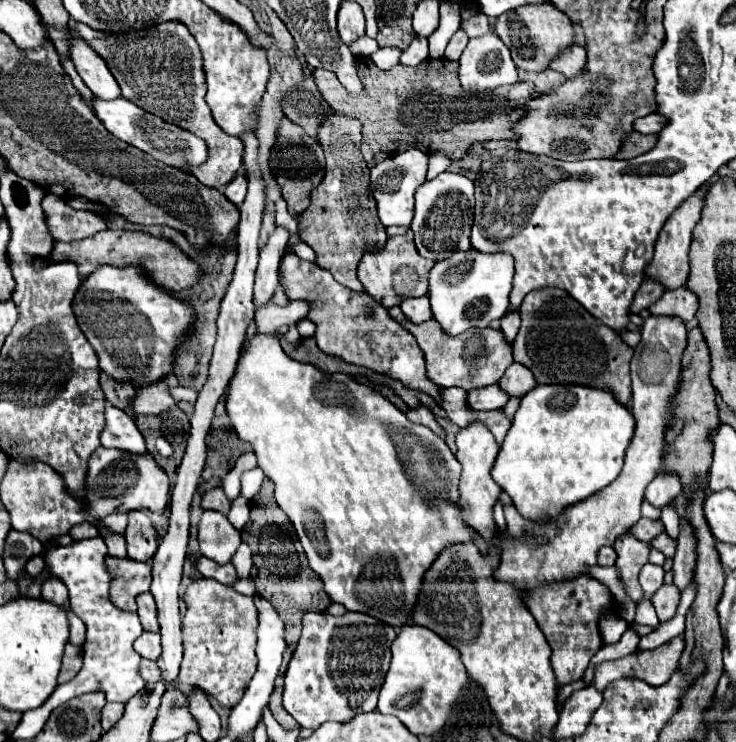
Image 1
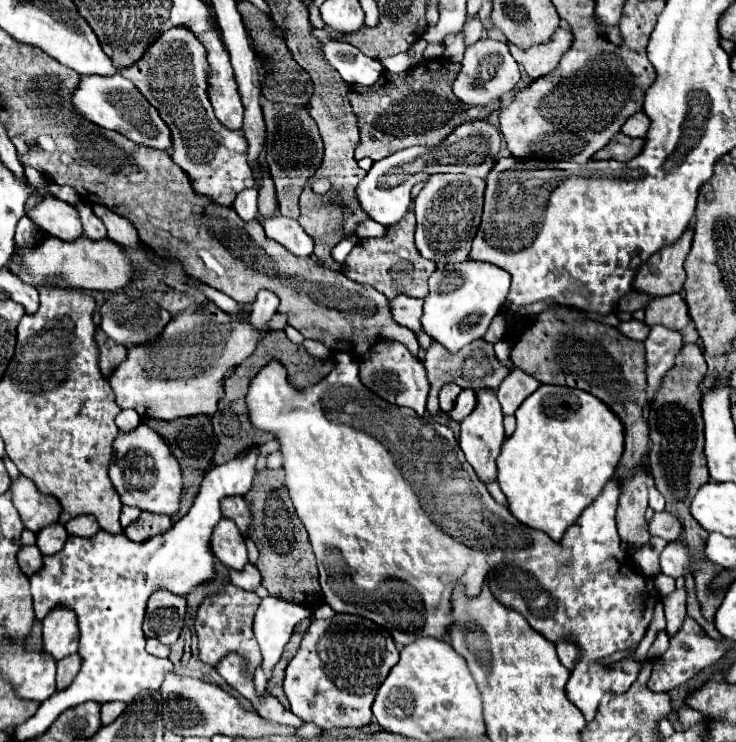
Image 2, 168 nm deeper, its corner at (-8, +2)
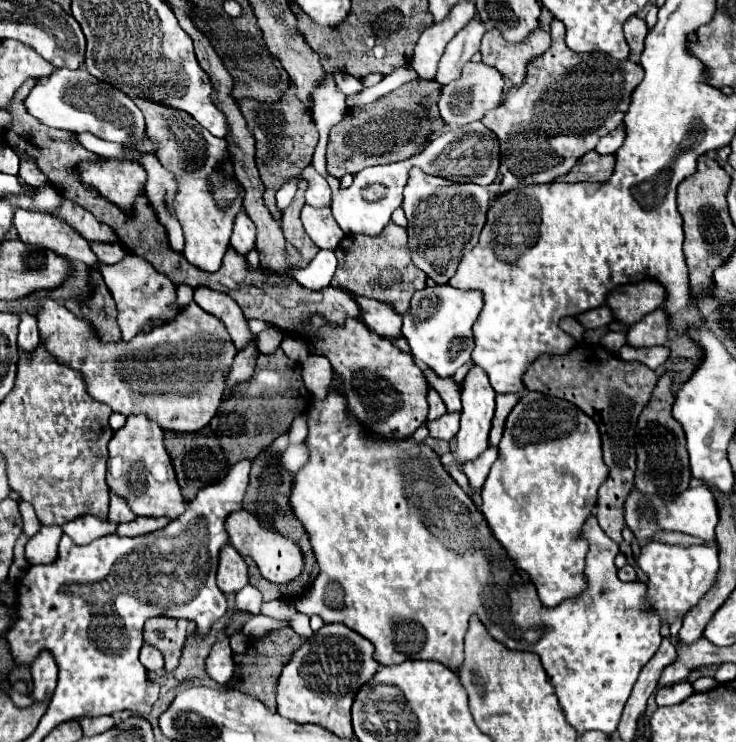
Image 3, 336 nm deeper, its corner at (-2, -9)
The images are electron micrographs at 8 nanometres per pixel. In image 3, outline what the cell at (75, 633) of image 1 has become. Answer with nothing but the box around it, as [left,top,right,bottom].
[31,651,57,701]

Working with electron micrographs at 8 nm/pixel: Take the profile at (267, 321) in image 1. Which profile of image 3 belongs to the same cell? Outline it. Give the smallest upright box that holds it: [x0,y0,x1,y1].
[37,299,237,433]

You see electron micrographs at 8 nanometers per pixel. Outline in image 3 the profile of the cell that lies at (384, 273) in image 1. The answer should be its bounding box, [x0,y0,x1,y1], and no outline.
[331,223,427,313]

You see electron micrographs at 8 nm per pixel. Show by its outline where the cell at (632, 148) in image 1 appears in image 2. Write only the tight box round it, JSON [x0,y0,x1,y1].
[593,134,643,162]

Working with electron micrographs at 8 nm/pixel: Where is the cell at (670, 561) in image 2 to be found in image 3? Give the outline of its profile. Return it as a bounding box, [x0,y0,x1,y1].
[637,541,719,623]

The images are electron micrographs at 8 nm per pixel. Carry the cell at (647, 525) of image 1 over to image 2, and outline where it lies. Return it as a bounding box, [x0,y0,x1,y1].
[649,512,681,540]

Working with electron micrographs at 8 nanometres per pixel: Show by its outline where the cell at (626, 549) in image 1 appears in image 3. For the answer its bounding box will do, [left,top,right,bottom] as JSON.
[523,345,657,543]

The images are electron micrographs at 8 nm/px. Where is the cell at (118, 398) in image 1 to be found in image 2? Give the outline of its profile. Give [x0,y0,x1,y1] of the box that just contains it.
[95,326,127,376]

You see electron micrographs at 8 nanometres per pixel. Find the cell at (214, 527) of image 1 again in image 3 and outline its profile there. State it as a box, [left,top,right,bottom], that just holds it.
[217,545,249,593]

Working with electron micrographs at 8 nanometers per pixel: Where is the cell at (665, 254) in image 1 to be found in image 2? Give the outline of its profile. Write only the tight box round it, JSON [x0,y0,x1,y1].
[633,230,693,298]

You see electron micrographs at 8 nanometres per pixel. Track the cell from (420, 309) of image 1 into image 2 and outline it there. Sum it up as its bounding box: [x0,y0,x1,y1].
[389,296,423,334]

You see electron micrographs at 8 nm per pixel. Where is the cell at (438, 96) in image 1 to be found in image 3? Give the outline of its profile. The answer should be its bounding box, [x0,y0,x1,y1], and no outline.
[327,79,445,179]

